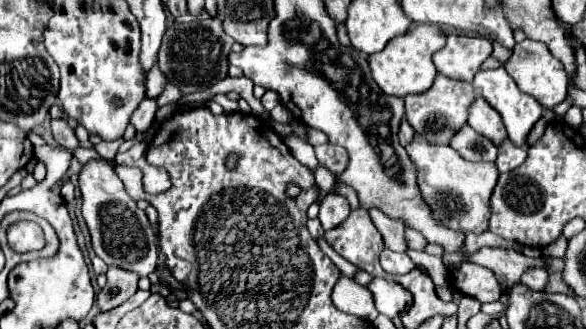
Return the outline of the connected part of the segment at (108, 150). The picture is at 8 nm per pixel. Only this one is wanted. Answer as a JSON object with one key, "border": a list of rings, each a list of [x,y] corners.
{"border":[[[121,137],[121,139],[117,139],[115,141],[111,141],[111,142],[102,141],[98,144],[95,144],[93,147],[102,158],[114,160],[119,146],[124,141],[125,140],[123,139],[123,137]]]}

